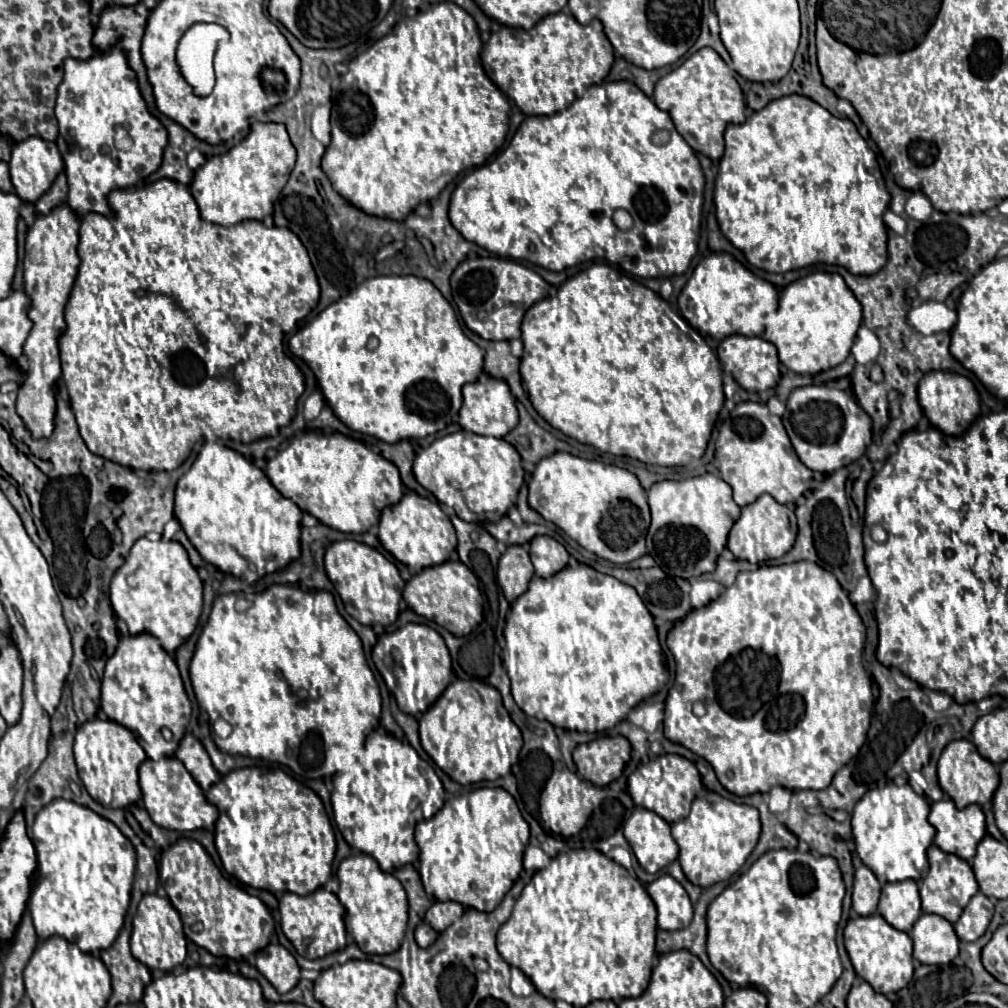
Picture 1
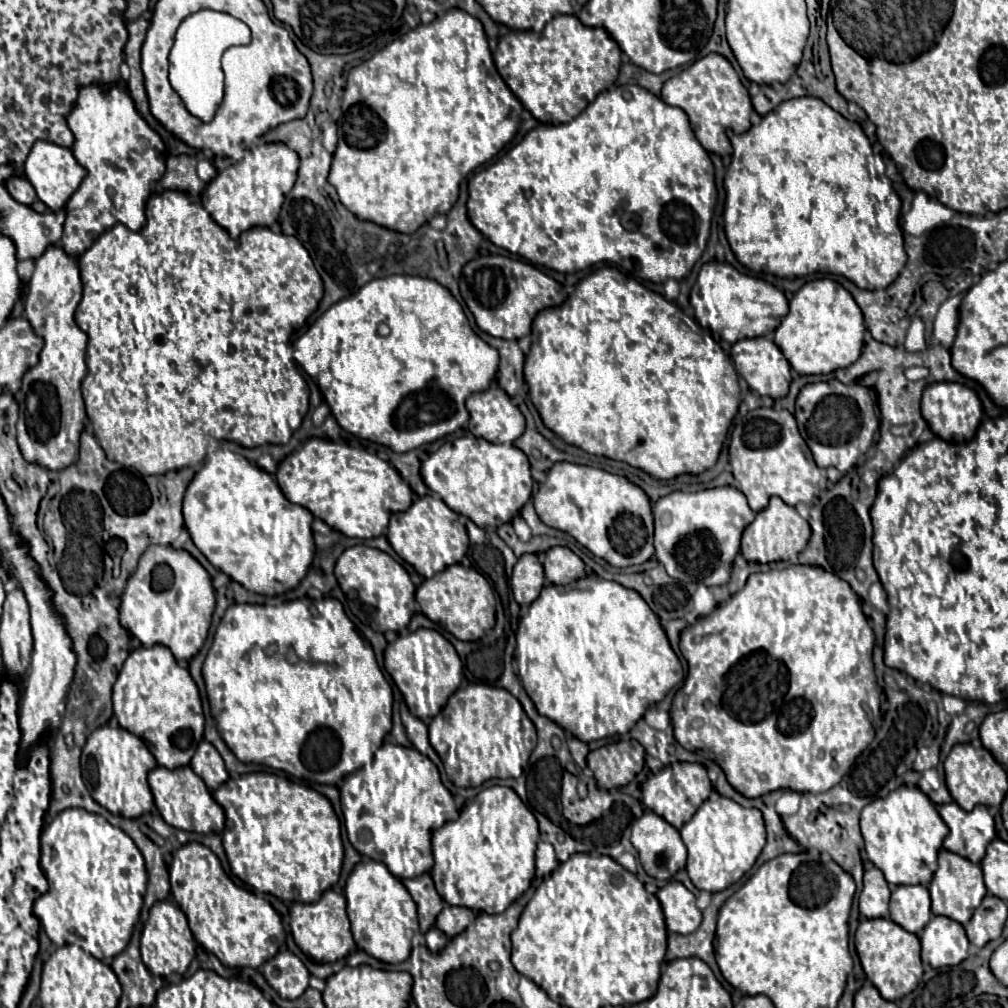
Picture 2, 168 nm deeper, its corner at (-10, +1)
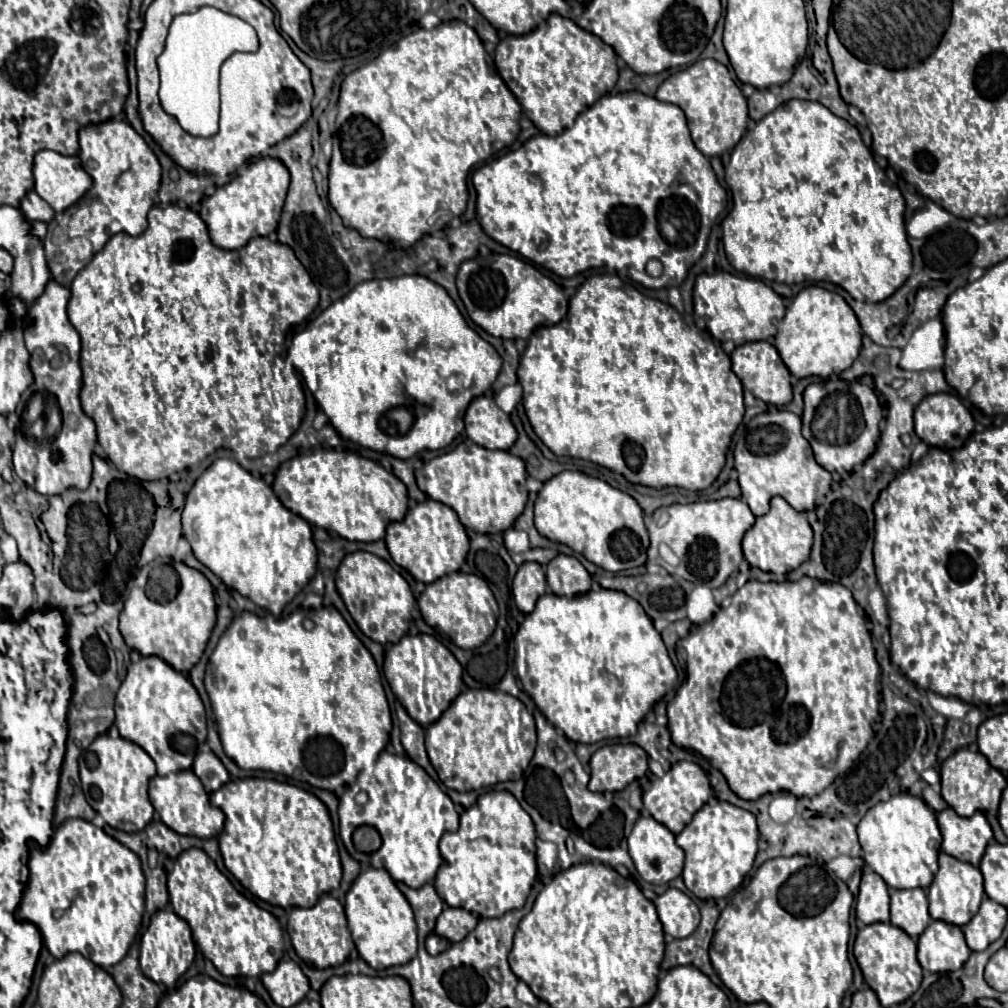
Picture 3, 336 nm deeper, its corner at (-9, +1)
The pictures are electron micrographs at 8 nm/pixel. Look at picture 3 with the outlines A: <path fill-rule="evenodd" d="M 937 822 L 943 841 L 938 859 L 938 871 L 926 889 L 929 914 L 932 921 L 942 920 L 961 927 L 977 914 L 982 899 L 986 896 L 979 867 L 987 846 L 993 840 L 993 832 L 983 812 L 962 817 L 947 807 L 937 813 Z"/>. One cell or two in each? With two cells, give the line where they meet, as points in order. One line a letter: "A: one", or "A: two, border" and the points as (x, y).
A: two, border (941, 852), (953, 855), (957, 859), (967, 861), (971, 865), (978, 867)

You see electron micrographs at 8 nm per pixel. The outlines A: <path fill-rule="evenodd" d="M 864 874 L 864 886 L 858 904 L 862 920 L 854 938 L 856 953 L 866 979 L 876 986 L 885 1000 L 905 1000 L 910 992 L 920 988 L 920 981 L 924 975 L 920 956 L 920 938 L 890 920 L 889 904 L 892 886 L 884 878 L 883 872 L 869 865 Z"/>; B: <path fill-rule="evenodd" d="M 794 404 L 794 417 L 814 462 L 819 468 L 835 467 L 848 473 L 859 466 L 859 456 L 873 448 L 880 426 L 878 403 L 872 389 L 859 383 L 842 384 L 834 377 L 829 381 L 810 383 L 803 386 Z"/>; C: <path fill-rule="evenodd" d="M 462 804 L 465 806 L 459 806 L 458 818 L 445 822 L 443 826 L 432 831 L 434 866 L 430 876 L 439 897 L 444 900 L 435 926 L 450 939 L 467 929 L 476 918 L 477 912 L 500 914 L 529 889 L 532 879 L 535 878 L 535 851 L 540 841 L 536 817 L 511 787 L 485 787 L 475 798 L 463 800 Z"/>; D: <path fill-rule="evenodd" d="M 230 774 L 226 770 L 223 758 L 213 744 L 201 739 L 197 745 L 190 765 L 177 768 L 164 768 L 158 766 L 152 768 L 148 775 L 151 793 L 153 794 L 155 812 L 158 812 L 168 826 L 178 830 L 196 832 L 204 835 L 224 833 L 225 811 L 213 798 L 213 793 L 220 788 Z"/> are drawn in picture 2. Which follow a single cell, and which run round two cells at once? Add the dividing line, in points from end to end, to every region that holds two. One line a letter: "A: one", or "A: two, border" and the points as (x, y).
A: two, border (862, 918), (876, 917), (889, 918)
B: one
C: two, border (444, 903), (462, 905), (476, 912)
D: two, border (190, 765), (190, 768), (204, 784), (212, 790)

